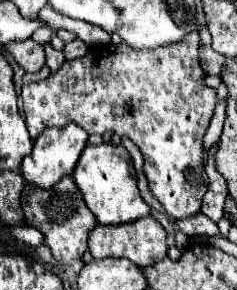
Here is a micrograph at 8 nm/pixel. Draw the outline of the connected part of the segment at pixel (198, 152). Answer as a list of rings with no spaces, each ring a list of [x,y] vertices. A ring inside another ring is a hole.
[[[190,33],[184,41],[160,47],[160,49],[130,49],[130,53],[120,53],[118,45],[88,47],[84,57],[66,61],[50,77],[28,83],[22,87],[24,115],[30,137],[36,139],[46,127],[64,127],[76,123],[88,133],[112,131],[120,137],[132,139],[144,157],[144,175],[148,179],[148,189],[164,207],[170,217],[184,219],[196,215],[202,205],[202,197],[208,191],[208,175],[204,171],[204,135],[210,125],[216,107],[216,91],[204,85],[204,69],[198,61],[198,33]]]

